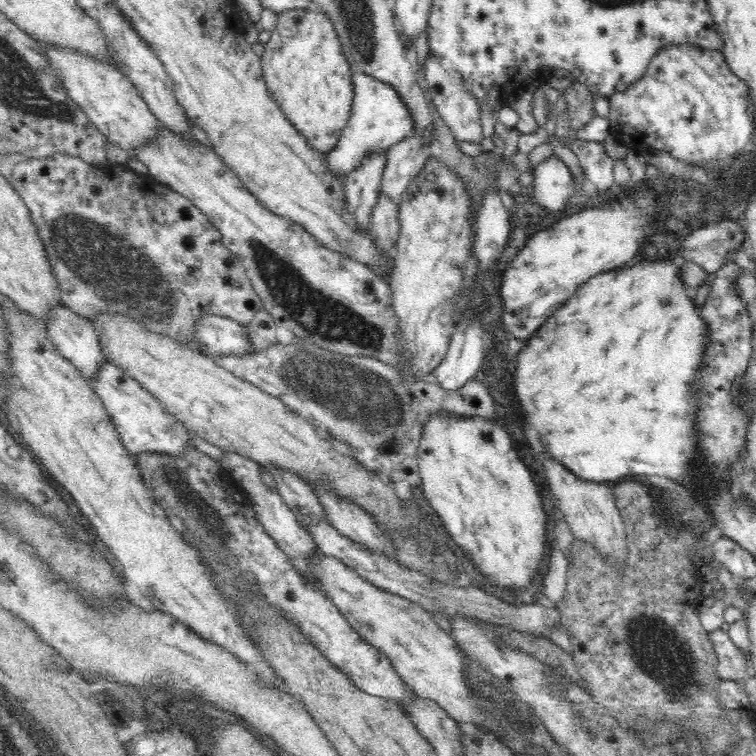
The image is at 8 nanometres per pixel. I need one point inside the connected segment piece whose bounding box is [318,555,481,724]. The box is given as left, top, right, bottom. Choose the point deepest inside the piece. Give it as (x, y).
(428, 658)

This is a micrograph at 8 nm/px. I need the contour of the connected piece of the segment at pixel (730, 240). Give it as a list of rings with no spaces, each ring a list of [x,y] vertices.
[[[722,219],[694,230],[682,248],[682,258],[700,264],[708,273],[717,271],[744,239],[737,221]]]

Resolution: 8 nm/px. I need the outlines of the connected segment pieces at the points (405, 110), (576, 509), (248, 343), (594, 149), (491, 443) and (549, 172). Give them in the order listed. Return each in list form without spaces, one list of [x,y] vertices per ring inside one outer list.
[[[351,62],[354,67],[354,81],[356,81],[356,94],[349,125],[342,132],[342,139],[332,152],[328,153],[330,165],[338,173],[345,174],[354,168],[359,158],[366,151],[374,149],[389,149],[392,145],[402,142],[413,130],[416,130],[416,117],[414,111],[406,103],[402,91],[389,82],[378,80],[362,72],[360,65]]]
[[[546,446],[542,450],[542,464],[546,470],[546,476],[550,480],[551,492],[557,498],[562,513],[566,515],[566,521],[570,525],[574,536],[593,542],[602,549],[604,553],[610,554],[612,558],[625,557],[625,526],[619,515],[612,489],[606,482],[590,481],[581,478],[569,466],[562,463],[556,455],[552,454]]]
[[[210,316],[202,318],[197,329],[201,344],[211,352],[239,358],[255,351],[249,328],[237,320]]]
[[[576,139],[570,145],[576,153],[585,177],[596,184],[598,190],[606,192],[613,182],[613,162],[606,146],[598,141]]]
[[[454,410],[428,412],[421,428],[417,457],[424,496],[454,542],[476,562],[478,571],[504,588],[528,586],[536,574],[546,545],[546,514],[532,474],[518,456],[512,436],[504,430],[504,426],[493,417],[462,415]]]
[[[551,151],[546,160],[540,161],[533,175],[534,199],[530,199],[528,208],[564,208],[566,200],[573,196],[571,172],[568,165]]]

